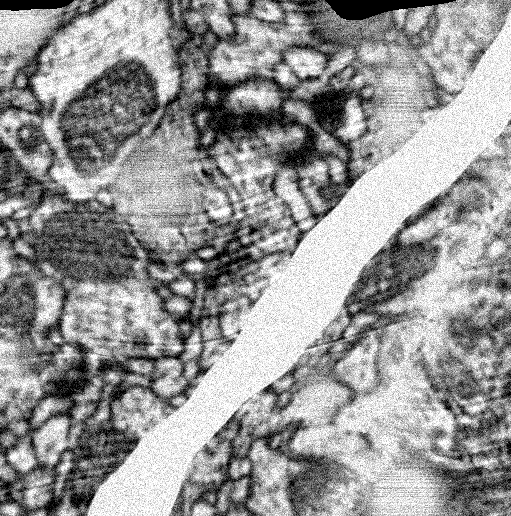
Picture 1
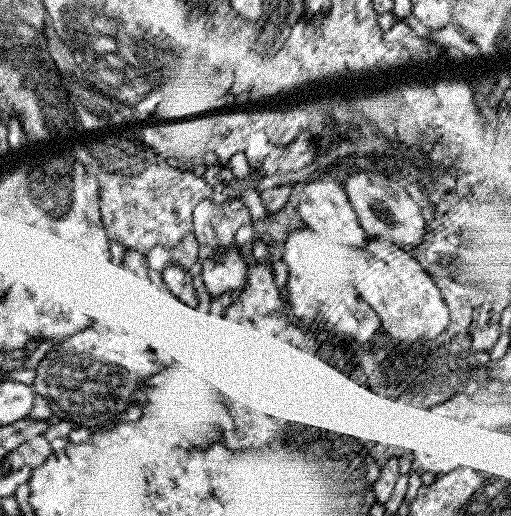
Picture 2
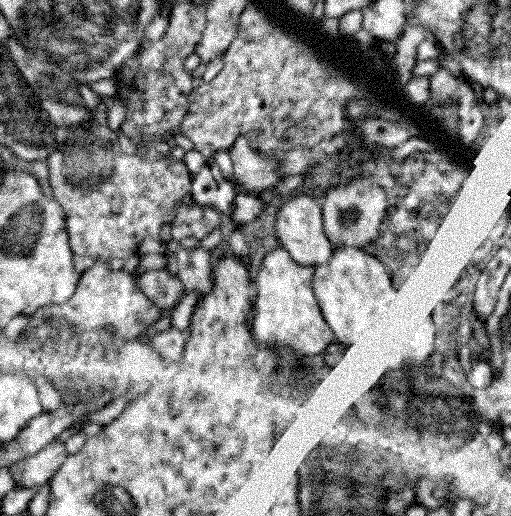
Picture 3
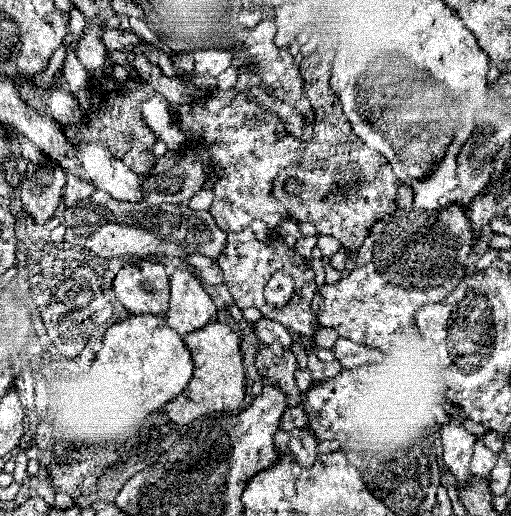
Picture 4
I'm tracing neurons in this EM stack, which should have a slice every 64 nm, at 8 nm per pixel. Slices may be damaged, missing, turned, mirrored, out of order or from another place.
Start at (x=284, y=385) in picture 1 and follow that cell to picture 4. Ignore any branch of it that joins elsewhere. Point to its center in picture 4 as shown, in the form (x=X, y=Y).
(x=267, y=330)

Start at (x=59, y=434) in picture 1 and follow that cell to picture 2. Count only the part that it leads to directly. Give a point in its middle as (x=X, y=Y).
(x=9, y=404)

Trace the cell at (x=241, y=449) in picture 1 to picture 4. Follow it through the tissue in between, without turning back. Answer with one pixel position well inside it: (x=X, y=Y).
(x=278, y=365)

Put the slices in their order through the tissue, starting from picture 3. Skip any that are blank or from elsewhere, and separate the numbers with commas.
3, 2, 4, 1

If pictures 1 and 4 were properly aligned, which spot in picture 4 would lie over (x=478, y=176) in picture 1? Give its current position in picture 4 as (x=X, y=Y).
(x=88, y=150)

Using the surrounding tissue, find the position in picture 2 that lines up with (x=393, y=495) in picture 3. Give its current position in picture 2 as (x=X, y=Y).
(x=356, y=502)

